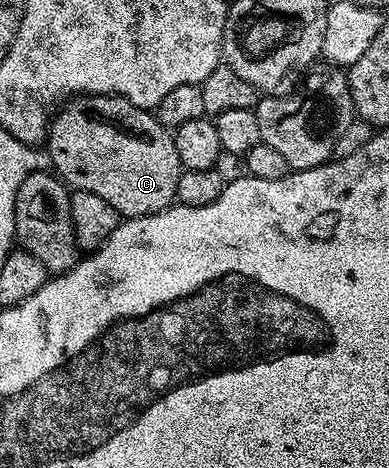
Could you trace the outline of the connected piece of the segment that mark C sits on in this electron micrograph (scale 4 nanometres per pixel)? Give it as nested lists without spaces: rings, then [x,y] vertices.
[[[76,95],[68,98],[52,114],[45,150],[54,174],[68,188],[97,193],[97,197],[109,201],[120,216],[156,215],[176,202],[177,181],[184,170],[177,157],[174,134],[163,127],[148,108],[133,105],[120,95]]]

